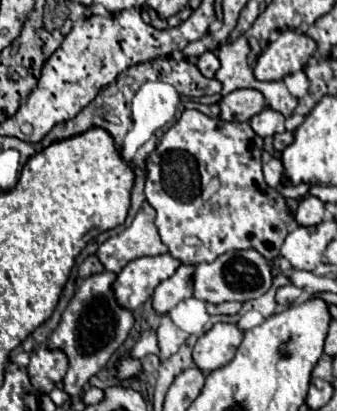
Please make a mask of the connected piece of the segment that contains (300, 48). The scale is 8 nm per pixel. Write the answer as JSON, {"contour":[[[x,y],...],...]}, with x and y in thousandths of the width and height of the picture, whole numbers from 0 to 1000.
{"contour":[[[869,71],[834,75],[828,95],[798,105],[769,134],[757,158],[757,187],[769,197],[834,197],[840,187],[893,173],[941,109],[923,90]]]}

